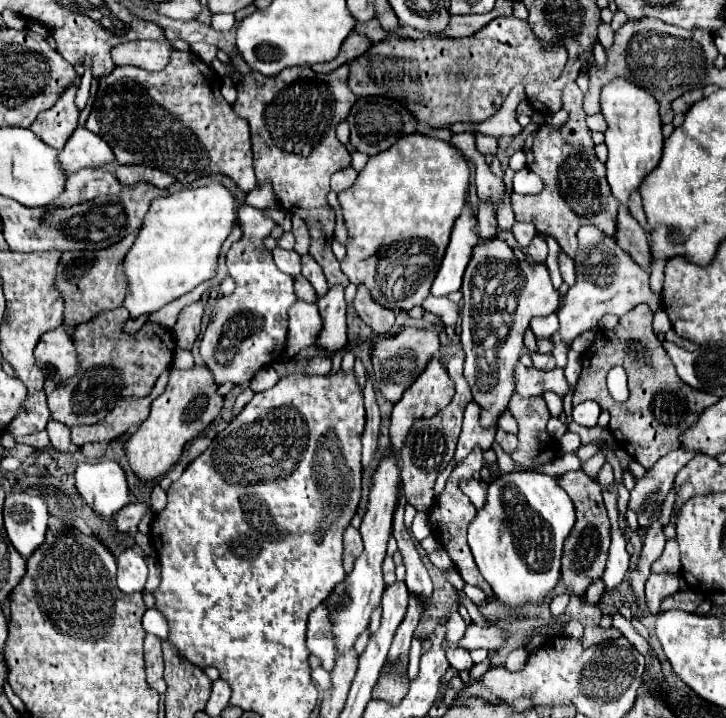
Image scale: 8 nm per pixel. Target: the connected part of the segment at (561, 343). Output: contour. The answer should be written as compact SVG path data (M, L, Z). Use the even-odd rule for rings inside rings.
M593 224L581 226L577 232L579 250L575 256L575 284L565 294L565 306L557 312L561 328L553 334L555 350L553 356L557 360L557 368L565 368L567 364L567 342L573 342L573 338L589 328L595 328L601 316L615 314L623 316L631 308L635 308L641 302L647 302L653 312L661 308L661 298L651 292L649 288L649 272L643 268L637 268L637 264L623 252L615 238L599 232Z

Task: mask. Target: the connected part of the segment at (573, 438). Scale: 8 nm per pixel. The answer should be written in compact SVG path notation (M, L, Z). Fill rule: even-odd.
M567 431L559 443L564 453L575 452L580 445L580 438L577 434Z

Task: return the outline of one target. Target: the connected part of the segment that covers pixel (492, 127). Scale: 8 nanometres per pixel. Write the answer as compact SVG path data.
M519 84L511 90L511 94L505 98L501 110L497 112L497 116L485 120L483 124L473 124L471 123L457 123L455 126L450 126L449 130L453 132L483 132L487 136L517 136L521 132L521 126L515 118L515 108L519 106L519 102L525 100L525 88Z

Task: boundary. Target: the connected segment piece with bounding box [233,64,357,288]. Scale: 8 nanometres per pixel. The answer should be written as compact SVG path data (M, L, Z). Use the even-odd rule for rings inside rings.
M347 64L329 74L315 74L307 68L287 68L279 76L247 72L237 84L237 100L233 104L233 110L249 120L251 126L257 184L269 182L283 210L305 220L311 234L309 254L323 268L329 288L349 284L347 276L339 270L339 260L331 252L335 218L327 204L331 176L351 164L347 148L335 136L337 124L349 116L357 100L349 90L347 78Z

